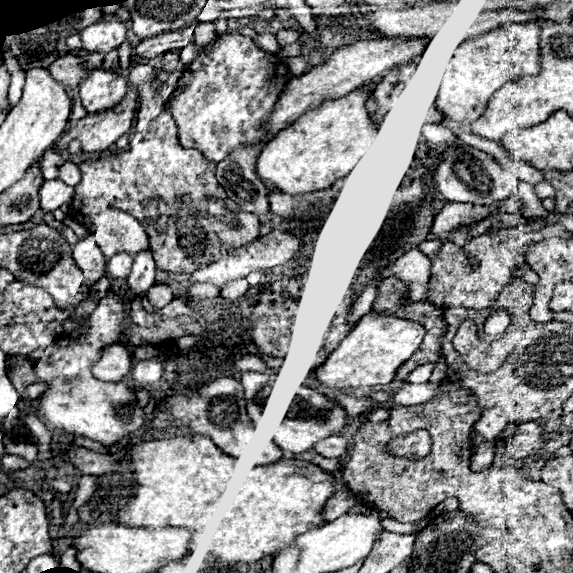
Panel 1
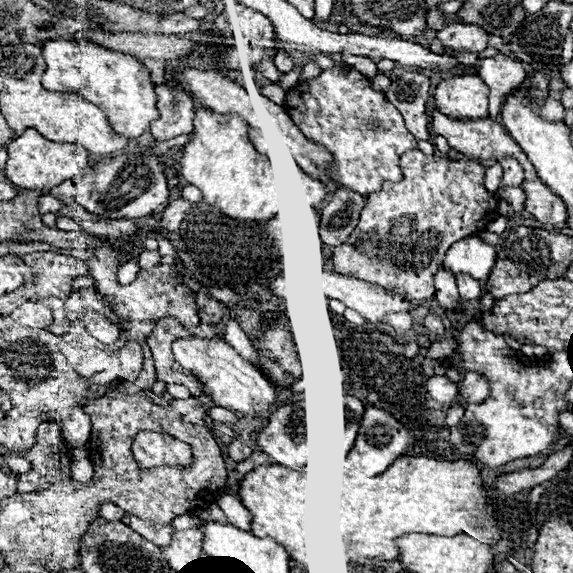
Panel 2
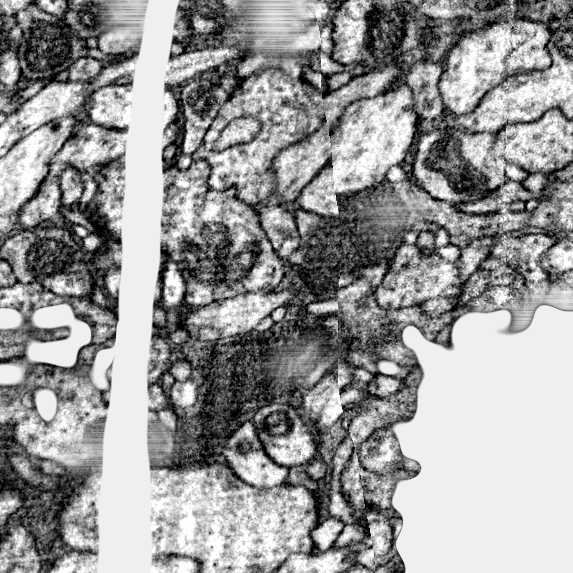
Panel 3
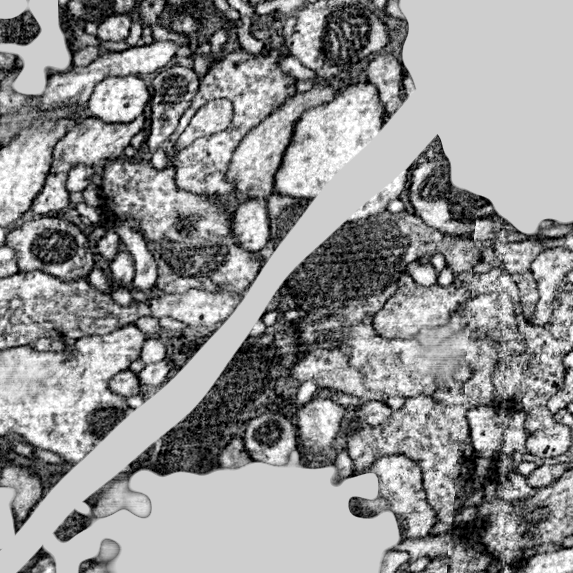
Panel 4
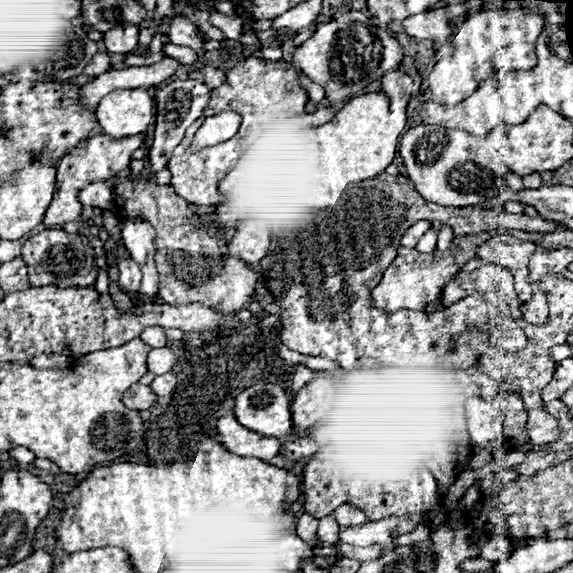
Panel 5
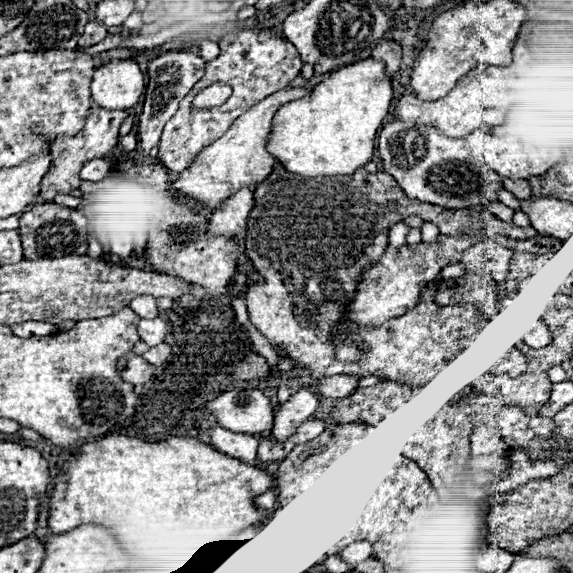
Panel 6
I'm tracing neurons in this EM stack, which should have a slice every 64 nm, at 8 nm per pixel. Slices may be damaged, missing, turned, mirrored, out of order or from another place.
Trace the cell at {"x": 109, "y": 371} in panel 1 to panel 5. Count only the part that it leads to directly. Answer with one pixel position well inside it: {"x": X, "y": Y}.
{"x": 139, "y": 398}

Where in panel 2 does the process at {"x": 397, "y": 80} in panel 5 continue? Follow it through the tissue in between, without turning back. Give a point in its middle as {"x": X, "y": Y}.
{"x": 174, "y": 108}

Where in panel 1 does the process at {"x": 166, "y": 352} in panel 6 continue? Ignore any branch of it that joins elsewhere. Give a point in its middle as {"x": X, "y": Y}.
{"x": 149, "y": 371}

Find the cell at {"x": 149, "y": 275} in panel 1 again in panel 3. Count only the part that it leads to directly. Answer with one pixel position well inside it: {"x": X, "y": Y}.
{"x": 174, "y": 290}

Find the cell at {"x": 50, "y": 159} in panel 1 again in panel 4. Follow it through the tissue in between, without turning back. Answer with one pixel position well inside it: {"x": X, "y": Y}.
{"x": 81, "y": 178}

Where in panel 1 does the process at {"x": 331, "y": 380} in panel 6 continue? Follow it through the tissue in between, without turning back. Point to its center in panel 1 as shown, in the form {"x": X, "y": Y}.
{"x": 409, "y": 395}

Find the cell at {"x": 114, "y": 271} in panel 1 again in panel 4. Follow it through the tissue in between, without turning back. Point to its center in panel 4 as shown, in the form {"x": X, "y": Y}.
{"x": 123, "y": 269}

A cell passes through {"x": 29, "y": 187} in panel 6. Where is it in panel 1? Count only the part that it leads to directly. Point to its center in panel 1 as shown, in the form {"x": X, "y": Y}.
{"x": 41, "y": 118}

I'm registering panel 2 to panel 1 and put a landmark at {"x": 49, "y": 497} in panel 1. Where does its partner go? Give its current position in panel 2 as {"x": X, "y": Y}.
{"x": 537, "y": 523}

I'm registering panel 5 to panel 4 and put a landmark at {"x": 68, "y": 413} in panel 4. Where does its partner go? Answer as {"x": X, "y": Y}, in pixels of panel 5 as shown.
{"x": 75, "y": 426}

